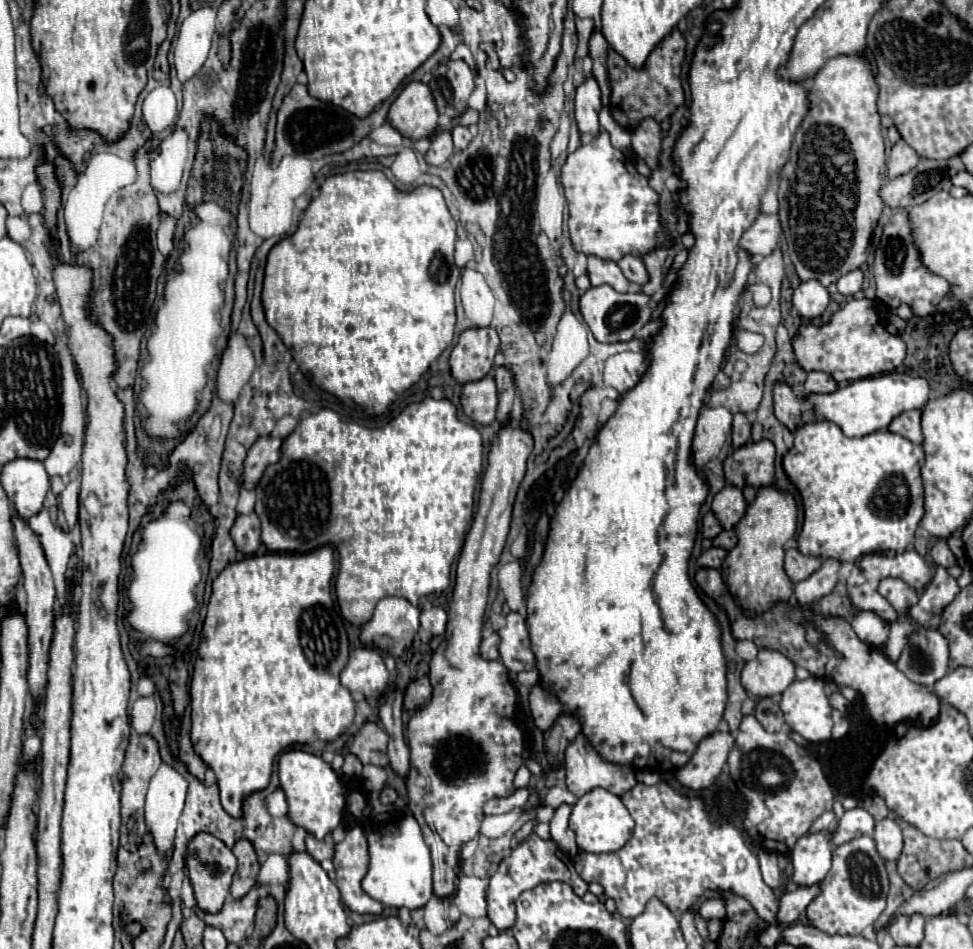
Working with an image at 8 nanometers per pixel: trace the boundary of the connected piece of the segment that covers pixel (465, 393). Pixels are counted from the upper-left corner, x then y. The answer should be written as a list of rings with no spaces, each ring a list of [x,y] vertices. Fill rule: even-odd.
[[[484,377],[480,381],[466,383],[460,393],[462,411],[480,425],[490,425],[496,417],[498,407],[498,395],[496,395],[496,383],[492,377]]]

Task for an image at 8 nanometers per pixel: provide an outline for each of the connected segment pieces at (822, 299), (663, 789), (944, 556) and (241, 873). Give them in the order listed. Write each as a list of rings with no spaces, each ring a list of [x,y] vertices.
[[[818,281],[800,283],[798,289],[794,289],[794,295],[792,295],[792,307],[804,319],[820,317],[824,313],[824,309],[828,307],[828,301],[830,301],[828,289],[824,285],[820,285]]]
[[[660,781],[656,785],[644,785],[636,783],[630,791],[622,795],[622,803],[630,811],[636,827],[632,831],[630,841],[614,851],[614,853],[578,853],[574,859],[574,869],[576,873],[586,881],[586,883],[600,883],[604,887],[604,895],[614,899],[618,905],[618,913],[622,917],[638,917],[646,903],[652,897],[658,897],[676,917],[680,917],[686,909],[696,905],[704,895],[712,893],[734,893],[744,897],[746,901],[752,903],[760,919],[774,923],[776,911],[778,911],[778,899],[774,891],[762,881],[760,875],[760,865],[756,855],[746,847],[740,831],[734,825],[714,825],[708,821],[708,815],[704,811],[704,803],[698,797],[684,797],[676,793],[668,783]]]
[[[938,539],[938,541],[932,545],[930,555],[932,555],[932,559],[934,559],[938,565],[942,565],[942,567],[952,567],[952,565],[956,565],[956,559],[954,559],[952,551],[948,549],[946,539]]]
[[[246,839],[236,841],[236,845],[232,847],[232,851],[234,851],[236,859],[238,859],[238,869],[234,873],[234,883],[232,883],[230,893],[232,893],[234,899],[242,899],[256,885],[260,863],[256,859],[254,847]]]

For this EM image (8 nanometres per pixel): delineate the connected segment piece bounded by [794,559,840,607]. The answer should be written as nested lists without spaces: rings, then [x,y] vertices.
[[[826,559],[822,563],[822,567],[818,569],[818,573],[810,575],[808,579],[800,581],[794,585],[794,595],[798,599],[798,603],[804,607],[812,605],[814,601],[822,599],[824,595],[832,593],[834,585],[838,583],[838,567],[840,567],[840,561],[836,559]]]

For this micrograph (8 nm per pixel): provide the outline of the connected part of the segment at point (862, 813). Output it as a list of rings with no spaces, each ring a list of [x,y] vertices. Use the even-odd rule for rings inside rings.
[[[862,807],[850,809],[840,817],[836,829],[832,831],[830,843],[834,847],[838,847],[838,845],[842,845],[846,841],[852,841],[858,835],[872,835],[874,833],[874,825],[876,825],[876,821],[866,809],[862,809]]]

